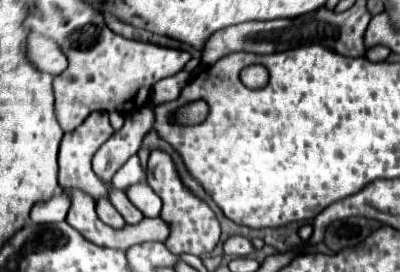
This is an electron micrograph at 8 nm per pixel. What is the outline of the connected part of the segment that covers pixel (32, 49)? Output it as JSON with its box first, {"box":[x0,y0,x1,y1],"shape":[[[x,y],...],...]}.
{"box":[27,35,69,75],"shape":[[[31,35],[27,39],[27,49],[29,49],[29,59],[33,61],[33,65],[37,65],[37,69],[47,71],[51,75],[61,75],[69,65],[63,49],[49,37]]]}

